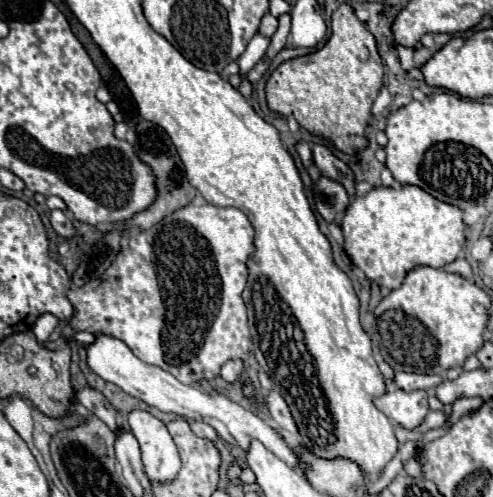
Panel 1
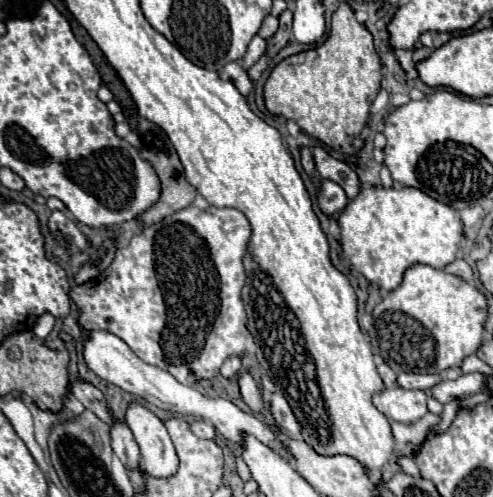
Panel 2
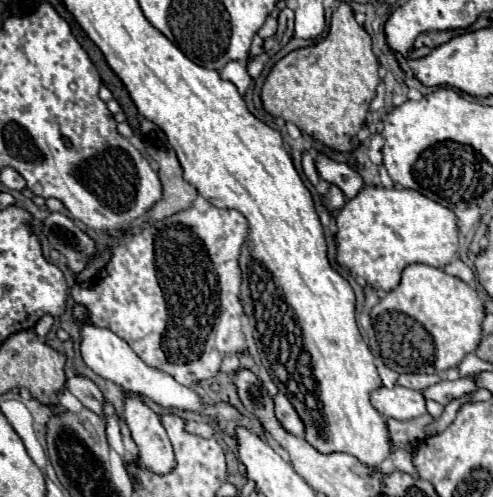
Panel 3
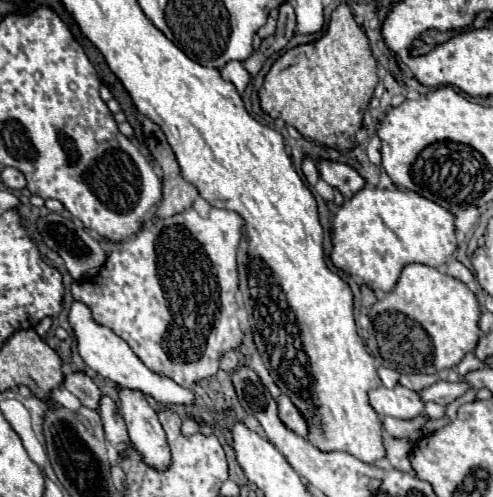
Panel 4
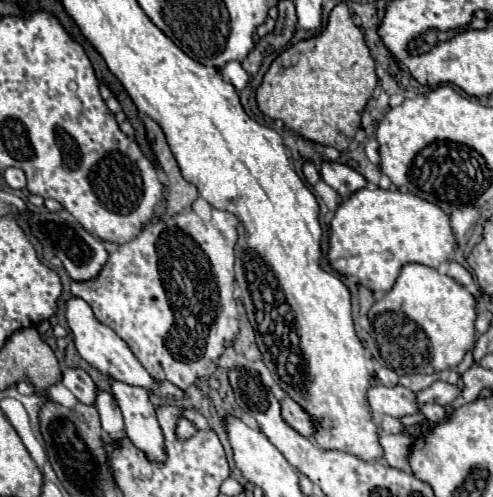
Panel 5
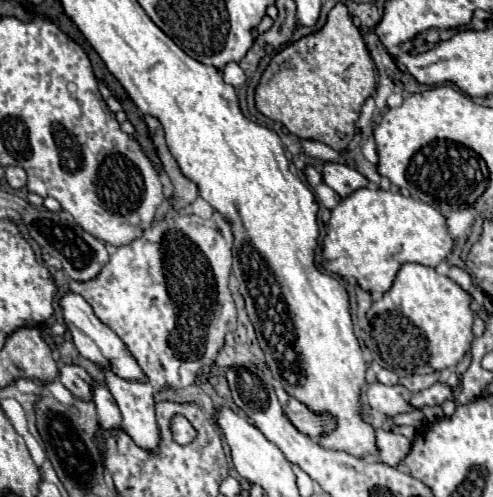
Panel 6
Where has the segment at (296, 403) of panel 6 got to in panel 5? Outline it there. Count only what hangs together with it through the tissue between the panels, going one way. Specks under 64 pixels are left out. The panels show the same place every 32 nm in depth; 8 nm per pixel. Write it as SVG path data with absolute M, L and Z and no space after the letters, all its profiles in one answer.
M292 398L282 402L282 416L302 436L312 438L316 434L316 420L312 420L312 416L308 416L308 412L304 412L304 408L300 408L300 404L296 404Z

